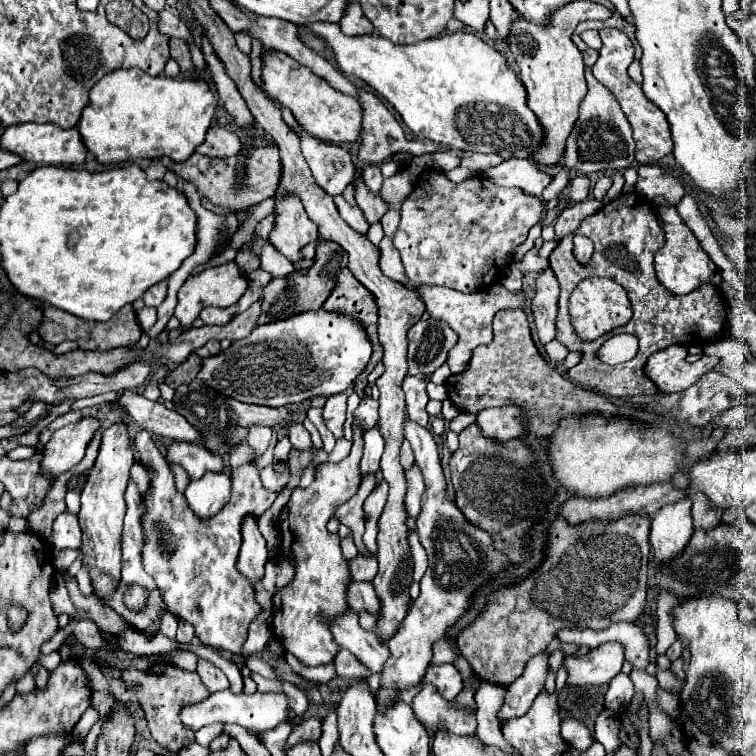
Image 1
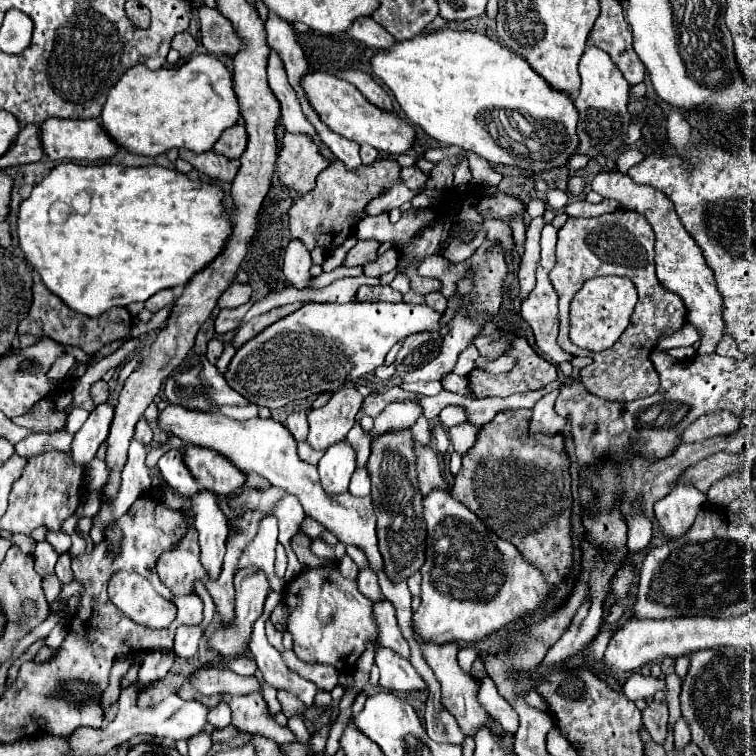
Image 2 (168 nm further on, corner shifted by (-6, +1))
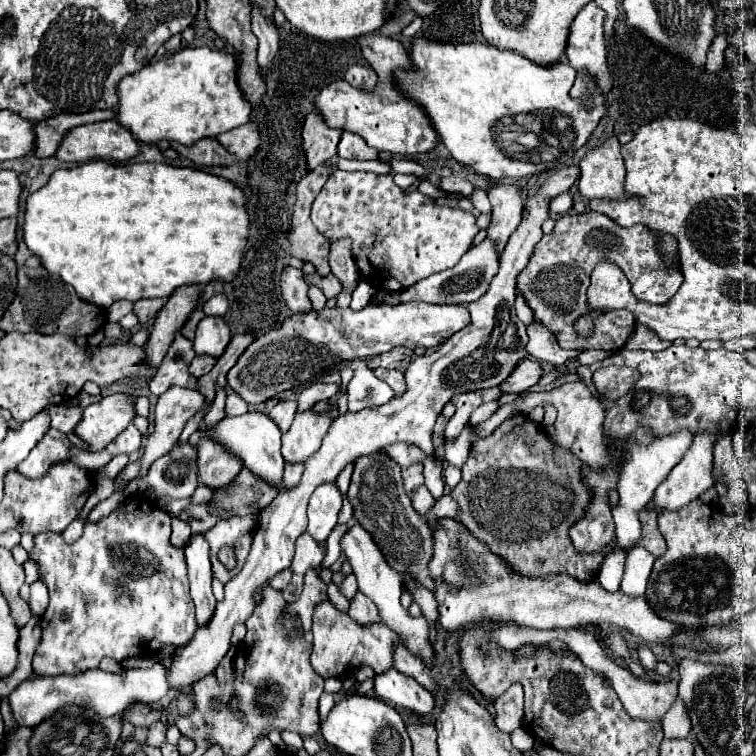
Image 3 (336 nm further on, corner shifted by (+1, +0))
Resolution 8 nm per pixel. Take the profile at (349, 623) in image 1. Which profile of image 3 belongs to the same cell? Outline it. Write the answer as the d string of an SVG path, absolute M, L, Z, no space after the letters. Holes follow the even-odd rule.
M398 670L386 672L386 676L376 676L374 692L380 700L398 708L408 708L424 718L430 716L436 706L434 696L426 688L422 688L416 680L402 676Z

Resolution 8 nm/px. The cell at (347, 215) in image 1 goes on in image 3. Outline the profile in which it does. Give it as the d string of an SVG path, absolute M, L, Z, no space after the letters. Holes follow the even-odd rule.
M310 286L310 290L308 290L308 298L310 298L310 302L312 302L312 310L322 310L324 304L326 304L326 298L324 298L322 290L316 288L316 286Z

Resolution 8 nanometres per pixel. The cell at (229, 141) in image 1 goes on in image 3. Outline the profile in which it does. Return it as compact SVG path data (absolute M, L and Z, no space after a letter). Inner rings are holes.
M244 124L218 136L220 144L238 160L250 160L260 146L260 132L256 124Z

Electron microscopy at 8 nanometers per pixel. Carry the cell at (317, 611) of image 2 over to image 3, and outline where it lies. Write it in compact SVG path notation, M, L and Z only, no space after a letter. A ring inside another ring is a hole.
M322 602L316 606L312 616L312 632L314 632L314 648L312 648L312 668L326 678L342 678L346 672L356 670L360 666L370 666L376 674L384 674L394 668L394 648L406 646L404 638L390 630L386 624L374 624L374 628L358 628L348 614L338 612L330 602Z

